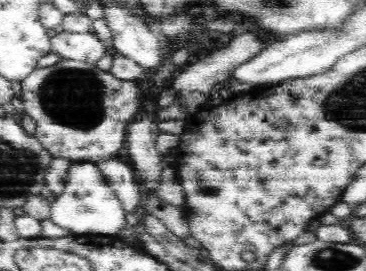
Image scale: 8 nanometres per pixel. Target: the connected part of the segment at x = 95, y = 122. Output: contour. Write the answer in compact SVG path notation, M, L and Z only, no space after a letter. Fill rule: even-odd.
M67 58L54 66L35 68L20 83L24 112L36 124L35 138L53 157L65 158L72 163L104 161L116 156L124 148L123 142L128 140L128 129L137 118L143 92L135 81L116 78L109 71L97 68L95 62Z

